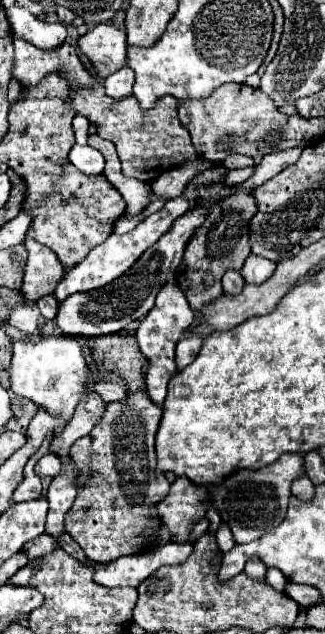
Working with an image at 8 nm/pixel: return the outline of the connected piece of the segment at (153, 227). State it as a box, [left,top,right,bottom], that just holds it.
[37,196,189,320]

